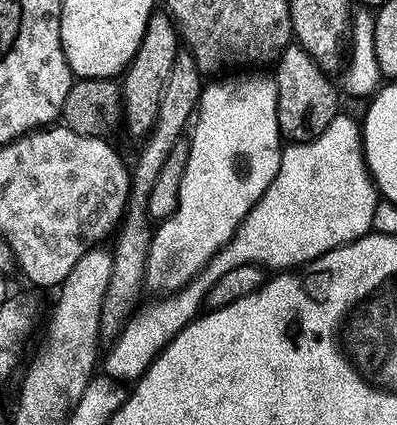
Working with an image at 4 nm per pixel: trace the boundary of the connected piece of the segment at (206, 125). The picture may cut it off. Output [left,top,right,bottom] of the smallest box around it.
[145,72,283,296]

